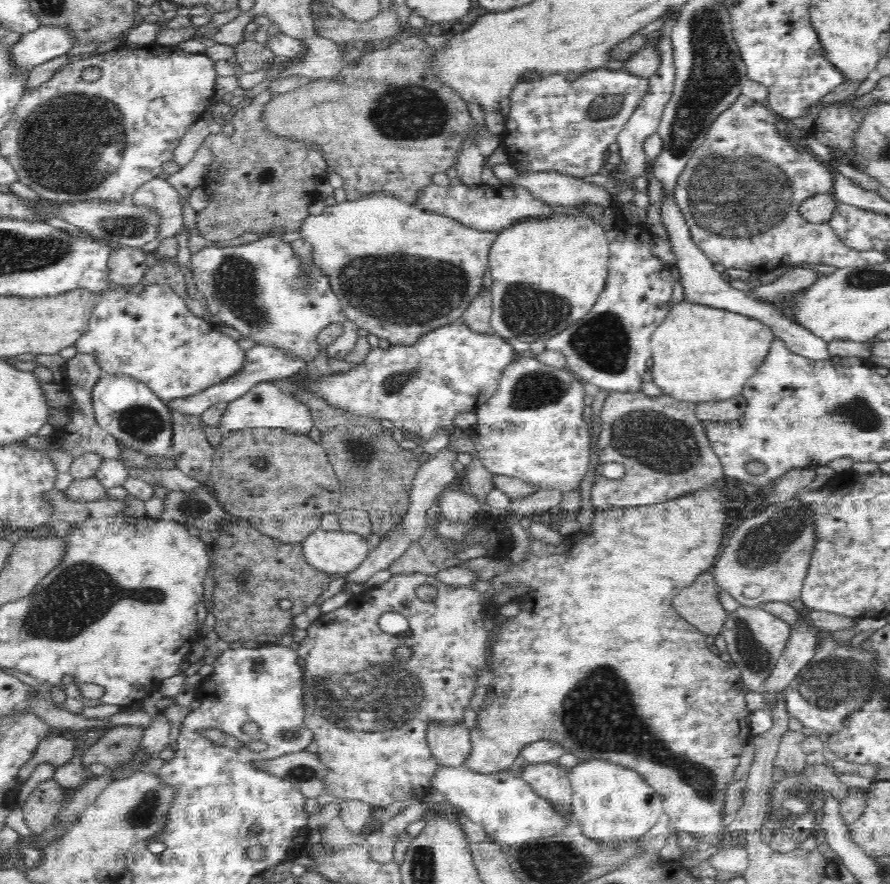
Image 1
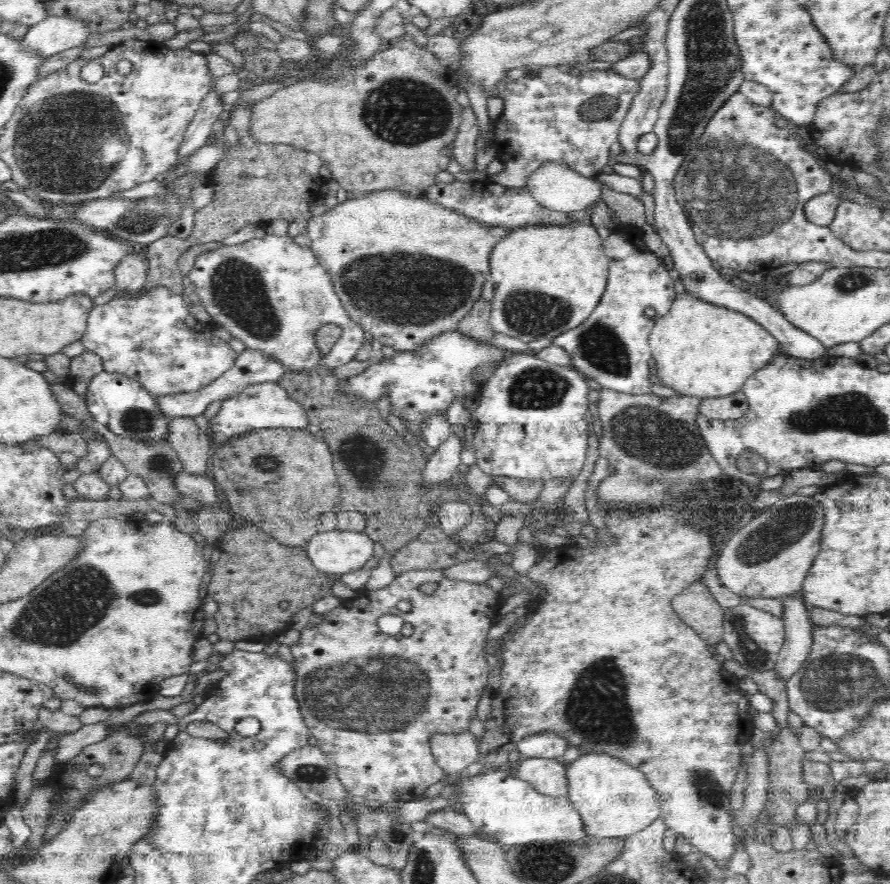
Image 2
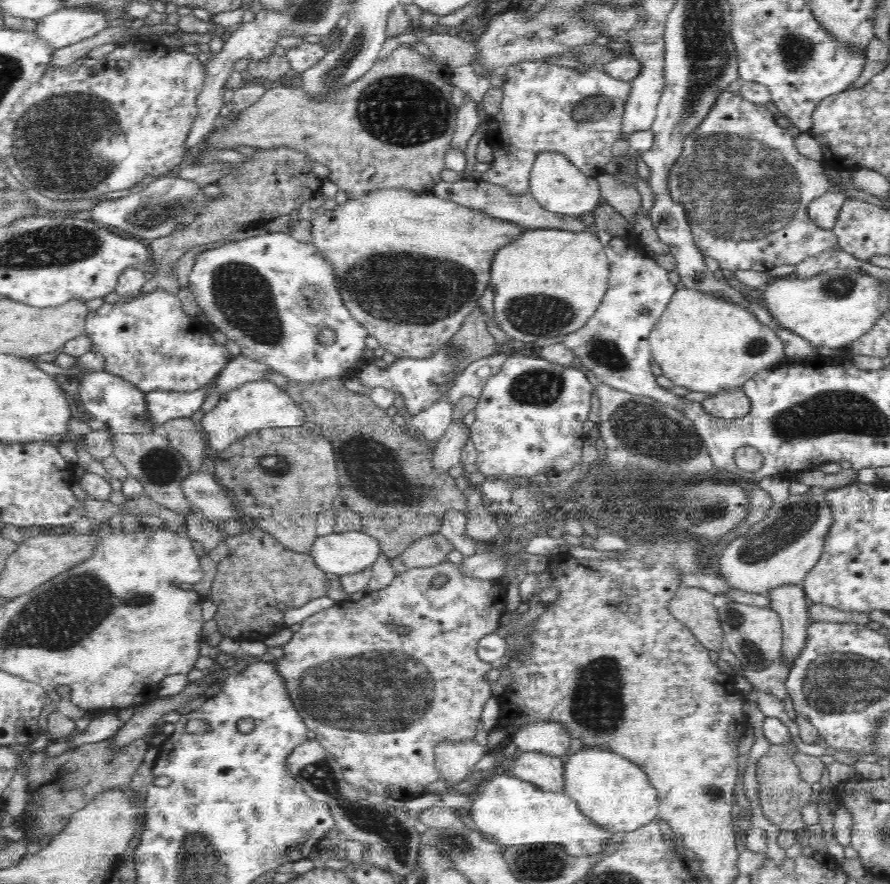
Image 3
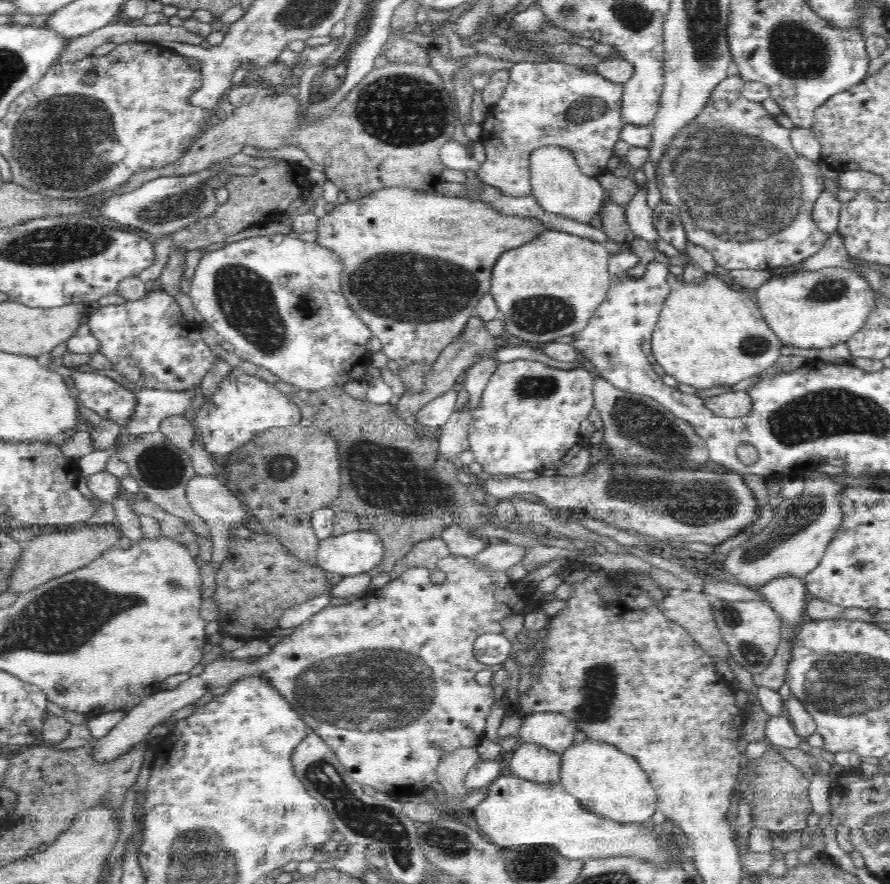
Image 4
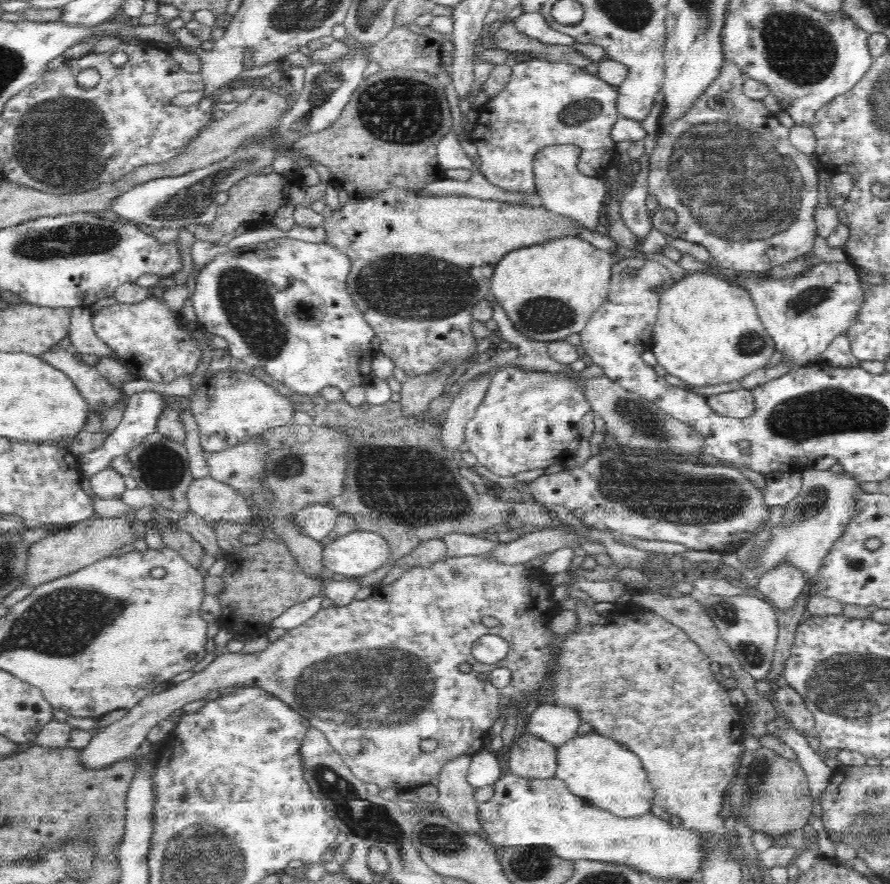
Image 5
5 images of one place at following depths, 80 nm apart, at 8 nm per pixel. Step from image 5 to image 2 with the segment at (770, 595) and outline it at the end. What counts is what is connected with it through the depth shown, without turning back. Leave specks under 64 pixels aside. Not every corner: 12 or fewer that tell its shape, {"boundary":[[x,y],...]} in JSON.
{"boundary":[[801,592],[780,598],[785,640],[773,671],[788,680],[812,648]]}

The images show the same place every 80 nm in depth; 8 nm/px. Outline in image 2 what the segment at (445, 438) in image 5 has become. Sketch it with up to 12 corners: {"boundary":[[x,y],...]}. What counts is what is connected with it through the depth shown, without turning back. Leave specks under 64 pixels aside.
{"boundary":[[451,434],[430,452],[424,487],[450,480],[461,463],[460,438]]}

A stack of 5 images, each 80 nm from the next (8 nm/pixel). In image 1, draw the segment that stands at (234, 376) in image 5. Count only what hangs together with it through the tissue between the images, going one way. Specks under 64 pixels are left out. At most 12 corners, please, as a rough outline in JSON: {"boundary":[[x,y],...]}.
{"boundary":[[274,382],[228,403],[220,428],[308,435],[306,405]]}

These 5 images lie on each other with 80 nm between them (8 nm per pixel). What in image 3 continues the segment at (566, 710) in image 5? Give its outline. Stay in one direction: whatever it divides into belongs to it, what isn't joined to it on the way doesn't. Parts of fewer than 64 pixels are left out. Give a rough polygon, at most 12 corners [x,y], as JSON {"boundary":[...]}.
{"boundary":[[559,722],[520,728],[518,752],[564,756],[571,740]]}

